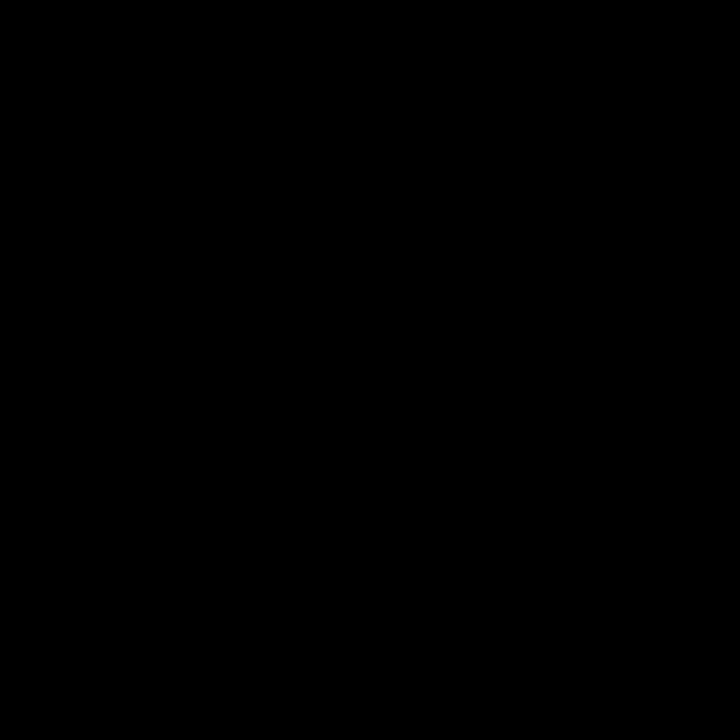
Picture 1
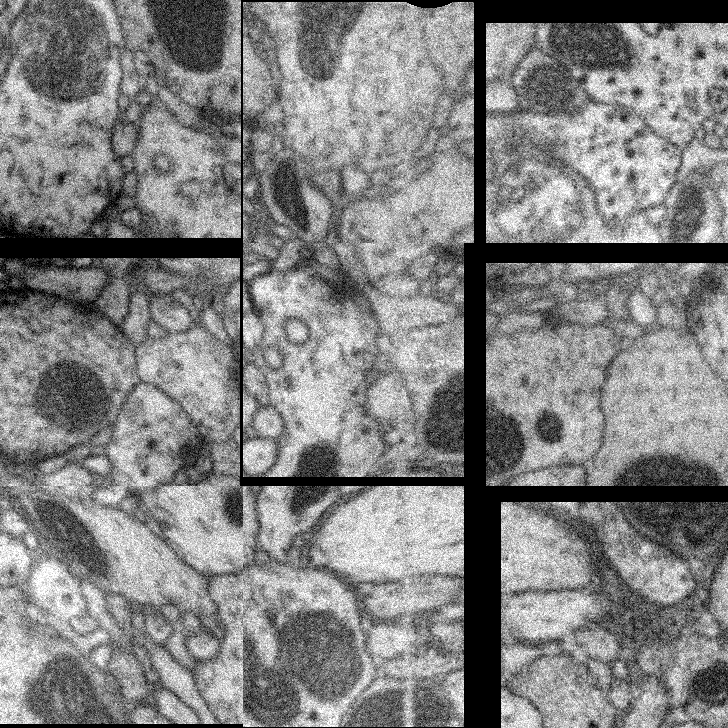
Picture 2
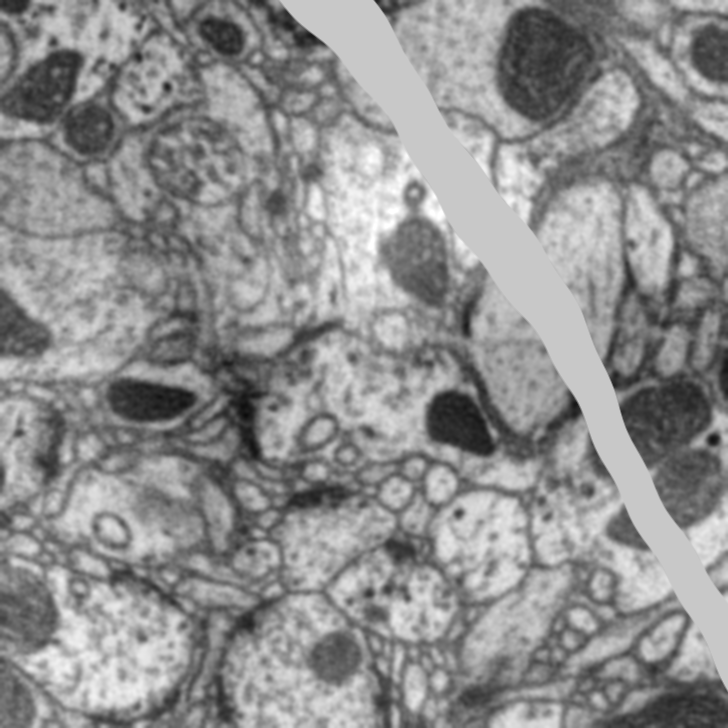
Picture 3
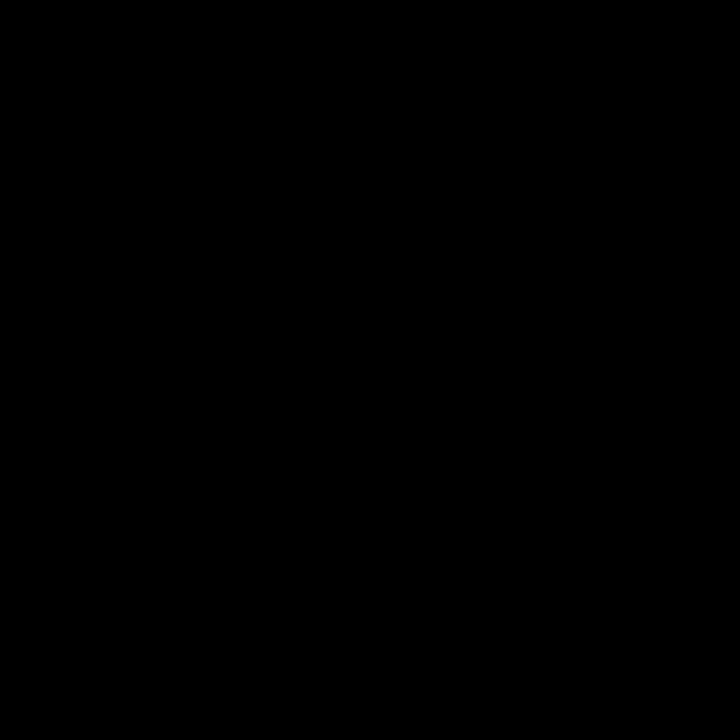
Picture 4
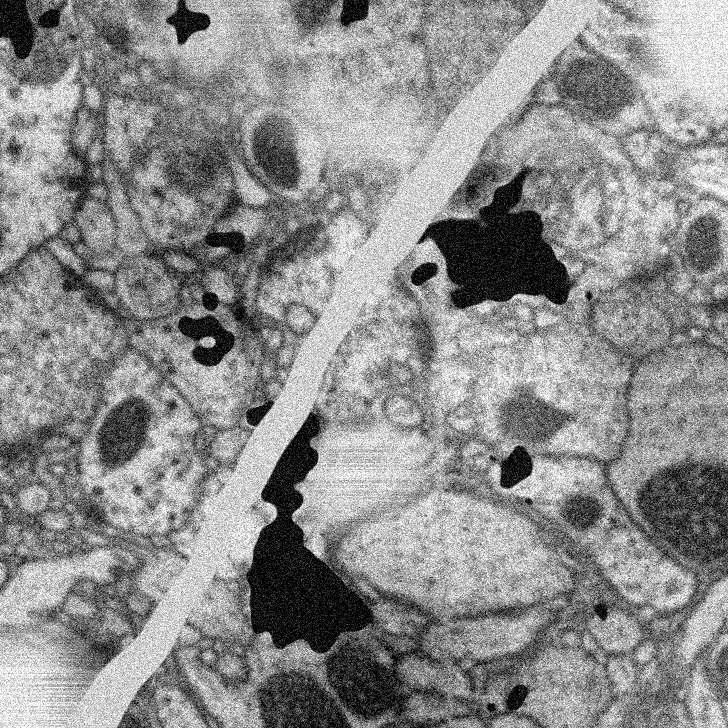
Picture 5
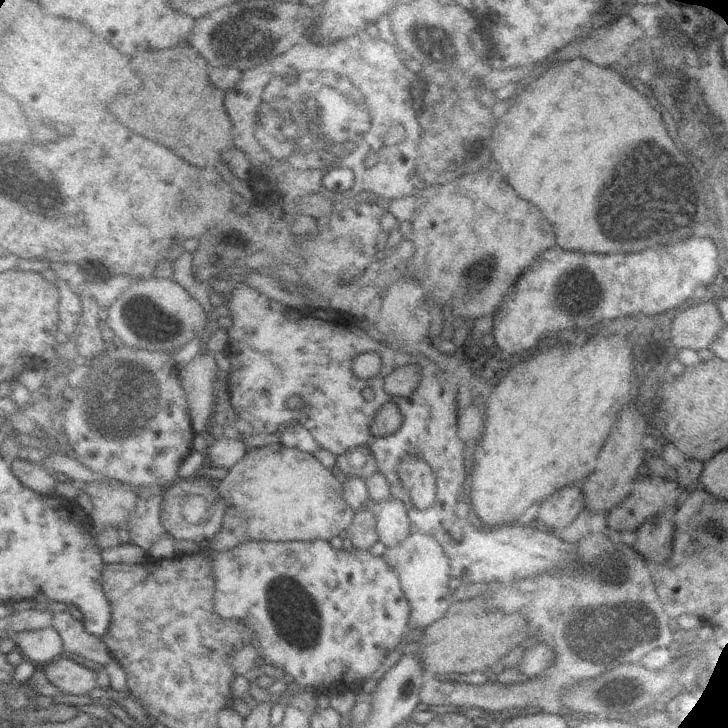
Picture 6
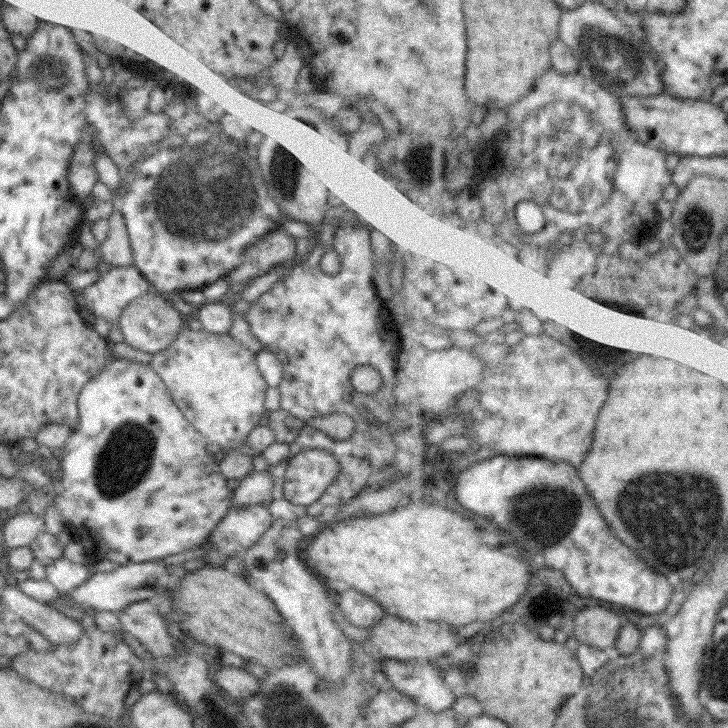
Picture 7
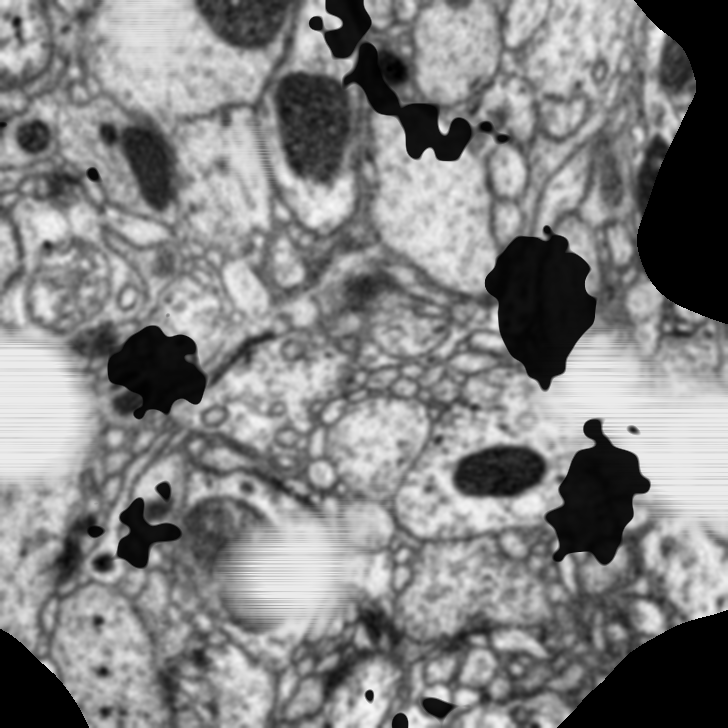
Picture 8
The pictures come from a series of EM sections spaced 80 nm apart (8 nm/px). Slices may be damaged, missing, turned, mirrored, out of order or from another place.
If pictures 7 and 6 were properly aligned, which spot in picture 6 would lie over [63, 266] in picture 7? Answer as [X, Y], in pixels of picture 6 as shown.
[97, 552]

